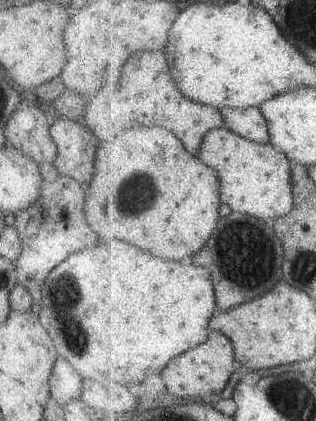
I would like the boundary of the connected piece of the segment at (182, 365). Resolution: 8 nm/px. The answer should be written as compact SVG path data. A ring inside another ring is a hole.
M212 331L208 341L177 357L161 374L170 396L206 398L223 392L234 374L235 346L228 335Z

